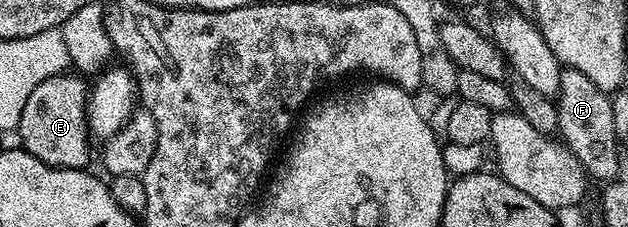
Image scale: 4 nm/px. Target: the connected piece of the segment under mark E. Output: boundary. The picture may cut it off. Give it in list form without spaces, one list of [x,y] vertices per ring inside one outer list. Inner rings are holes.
[[[73,72],[56,74],[51,80],[43,80],[35,92],[27,99],[23,116],[16,133],[21,134],[20,145],[31,156],[43,160],[48,166],[58,166],[68,170],[88,167],[91,126],[87,121],[87,103],[90,87],[86,79]]]

